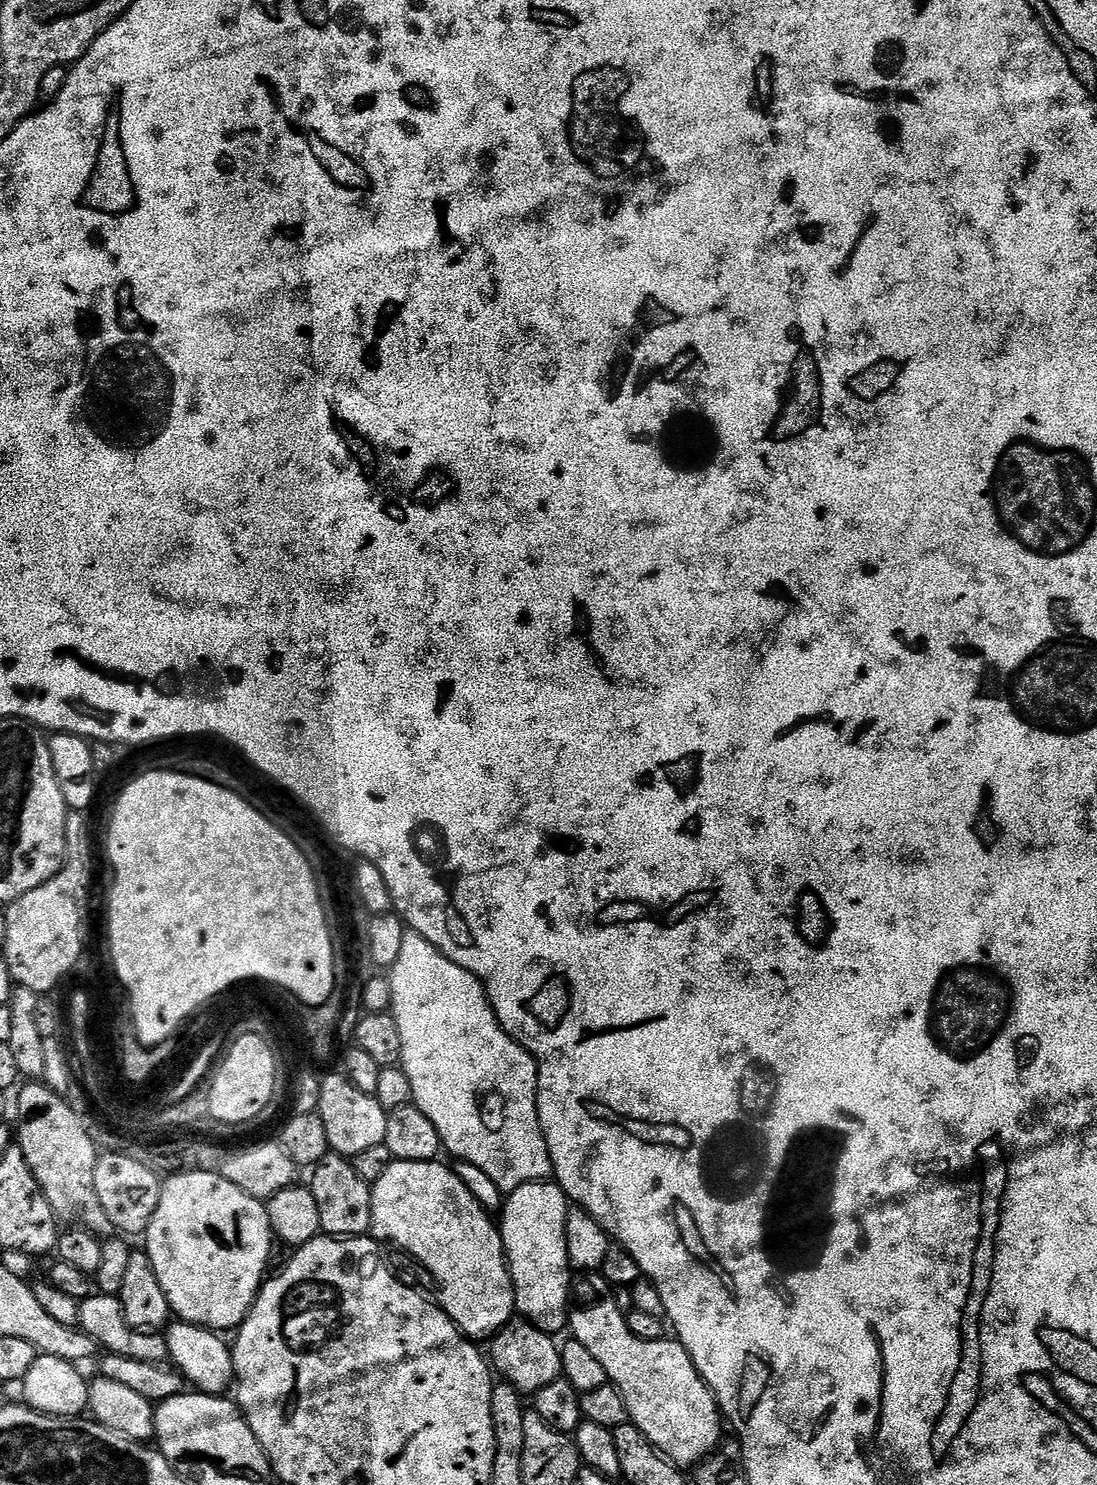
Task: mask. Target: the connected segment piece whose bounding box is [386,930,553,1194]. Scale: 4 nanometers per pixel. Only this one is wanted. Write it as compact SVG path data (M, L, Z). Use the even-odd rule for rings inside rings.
M411 930L405 931L398 962L394 962L386 979L392 999L390 1011L402 1038L399 1067L410 1078L412 1103L434 1122L443 1151L457 1156L457 1161L478 1166L505 1194L518 1190L518 1186L547 1181L553 1170L536 1109L536 1060L498 1022L480 979Z

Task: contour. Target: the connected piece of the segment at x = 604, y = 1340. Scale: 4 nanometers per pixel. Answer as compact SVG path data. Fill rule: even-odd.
M600 1272L579 1273L571 1281L570 1292L567 1327L570 1329L571 1339L582 1342L582 1346L586 1346L586 1350L590 1350L590 1354L594 1354L594 1359L602 1365L602 1370L606 1370L608 1383L615 1386L626 1402L629 1421L636 1424L638 1430L642 1430L645 1438L665 1458L673 1464L679 1464L681 1469L691 1469L704 1457L716 1451L722 1440L720 1406L716 1403L716 1395L700 1377L690 1354L680 1345L680 1341L665 1338L654 1342L642 1342L642 1338L634 1338L634 1334L630 1334L630 1326L626 1326L624 1321L626 1313L618 1310L618 1302L614 1302L612 1297L613 1289L608 1279Z

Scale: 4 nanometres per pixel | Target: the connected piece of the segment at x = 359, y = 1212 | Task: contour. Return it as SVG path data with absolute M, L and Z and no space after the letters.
M329 1151L322 1162L313 1166L309 1176L312 1177L306 1180L306 1187L314 1194L314 1203L318 1205L318 1222L323 1235L337 1238L369 1235L372 1185L358 1178L358 1170L354 1170L349 1157Z

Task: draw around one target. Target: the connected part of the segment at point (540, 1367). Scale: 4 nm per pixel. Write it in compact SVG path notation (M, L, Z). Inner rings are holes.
M513 1318L494 1333L490 1340L492 1345L486 1348L486 1352L491 1367L503 1383L514 1386L522 1394L535 1394L542 1390L542 1386L550 1386L550 1382L561 1379L562 1376L560 1344L552 1340L555 1340L553 1333L538 1330L538 1326L529 1320Z

